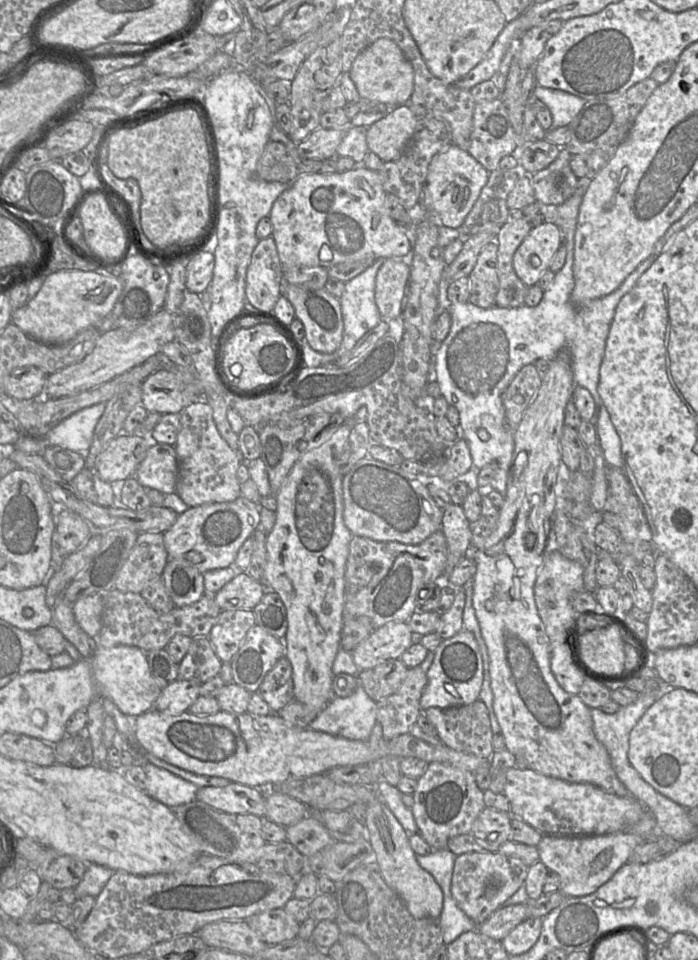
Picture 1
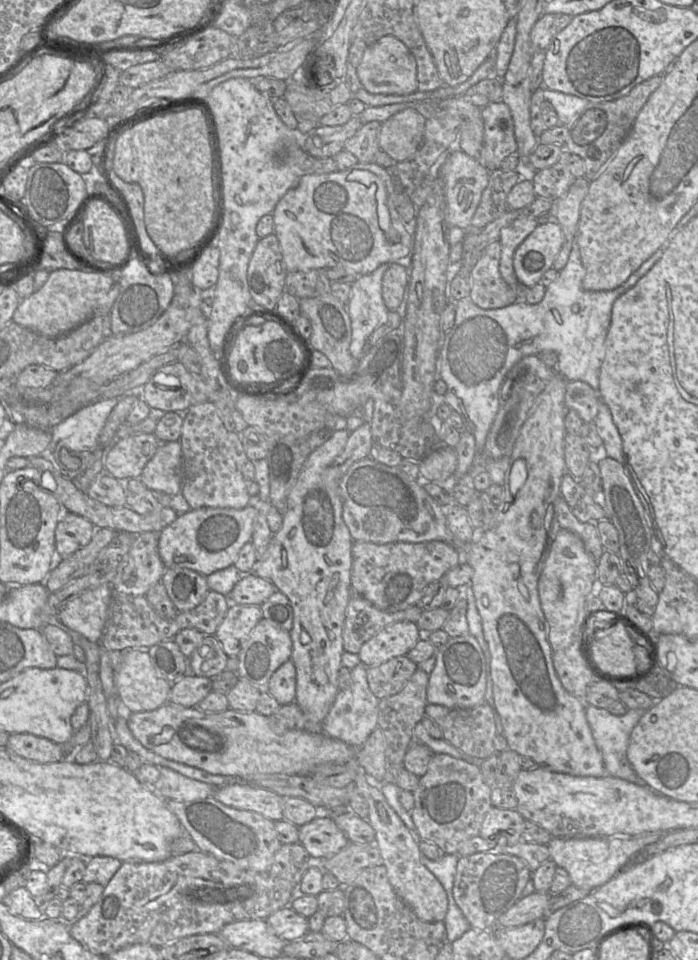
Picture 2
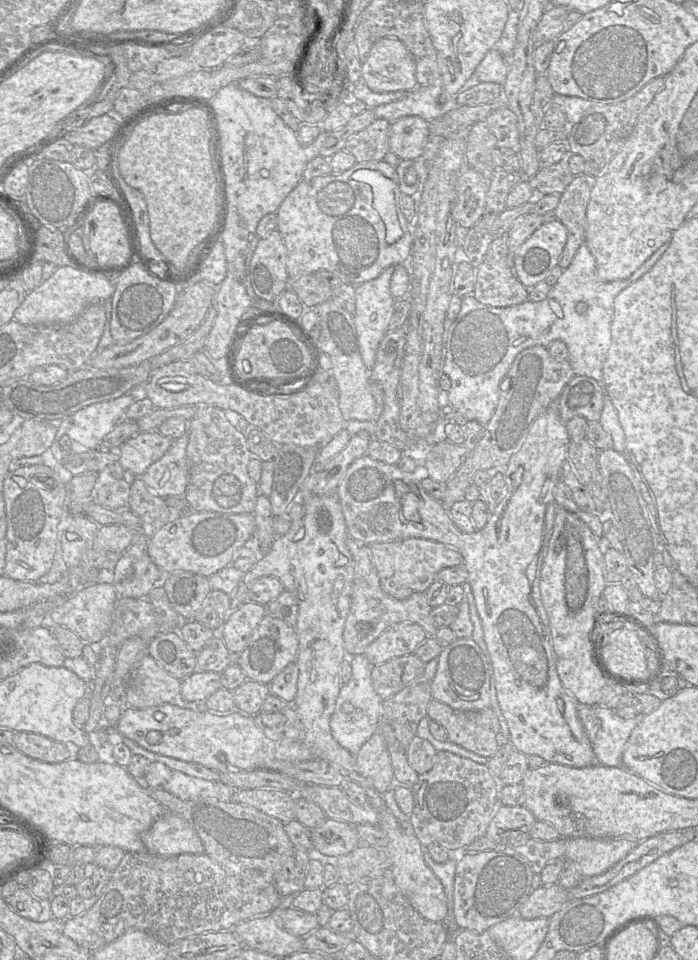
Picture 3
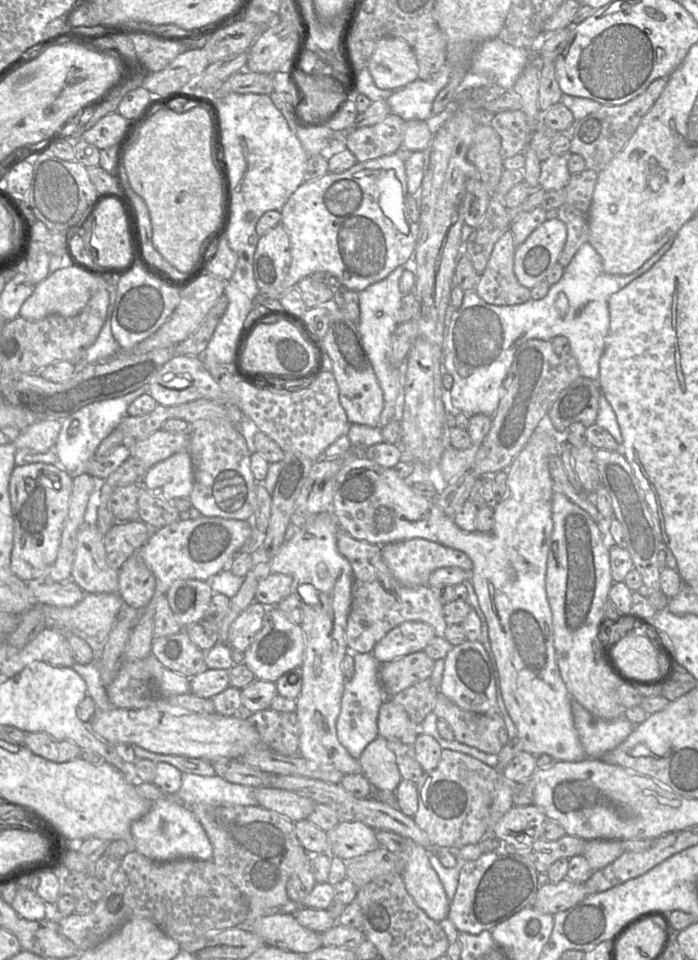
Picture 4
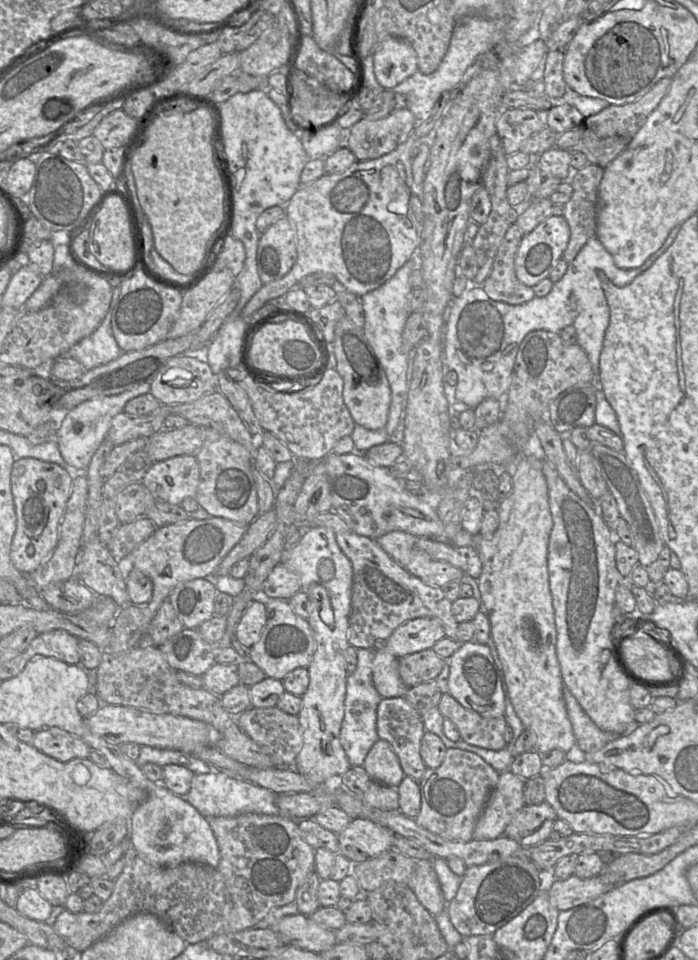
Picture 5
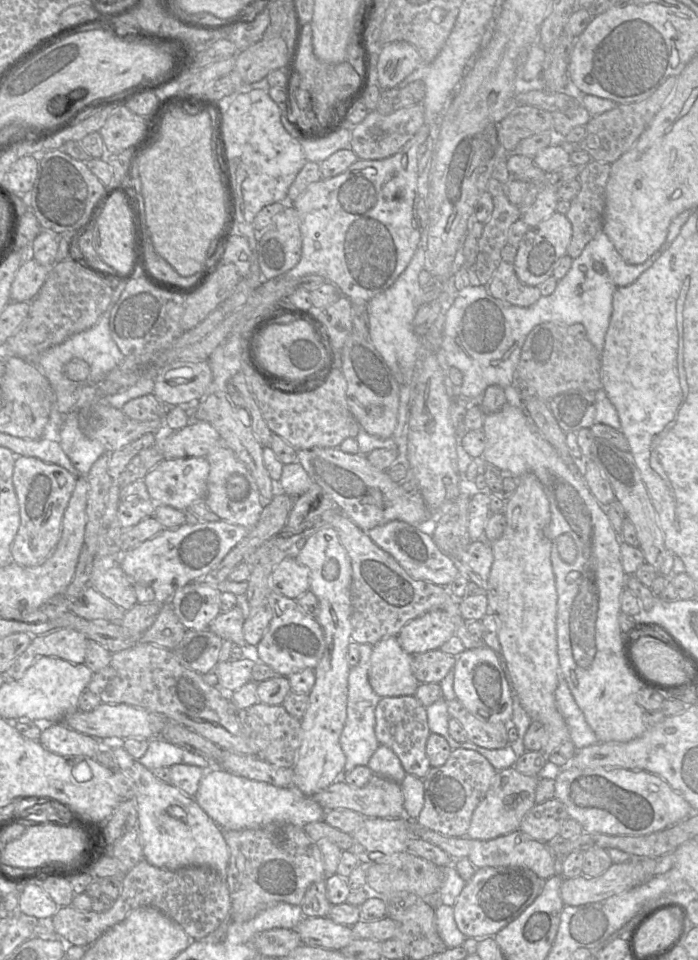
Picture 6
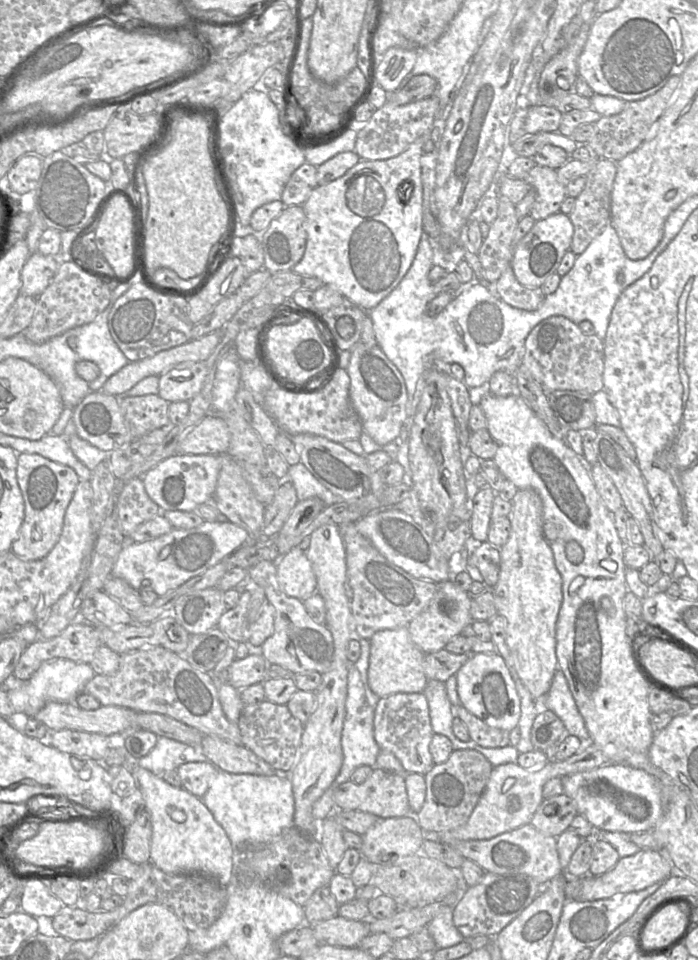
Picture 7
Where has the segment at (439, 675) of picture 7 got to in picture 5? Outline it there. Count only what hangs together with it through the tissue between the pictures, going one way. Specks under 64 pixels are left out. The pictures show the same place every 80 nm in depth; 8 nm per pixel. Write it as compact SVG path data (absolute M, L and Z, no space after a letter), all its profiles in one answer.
M432 648L416 652L399 658L399 675L408 687L432 681L441 673L446 660Z

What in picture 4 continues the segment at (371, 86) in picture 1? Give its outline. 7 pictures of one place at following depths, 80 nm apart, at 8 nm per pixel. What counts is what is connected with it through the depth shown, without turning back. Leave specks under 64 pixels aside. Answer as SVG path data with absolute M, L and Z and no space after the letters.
M382 37L375 43L367 68L375 85L383 90L398 89L418 78L418 62L411 46L402 38Z

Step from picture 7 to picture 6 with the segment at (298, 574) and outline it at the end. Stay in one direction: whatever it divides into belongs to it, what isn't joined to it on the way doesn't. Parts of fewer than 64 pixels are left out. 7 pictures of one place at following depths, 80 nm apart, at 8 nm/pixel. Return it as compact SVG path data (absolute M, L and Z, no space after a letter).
M288 555L275 565L270 578L270 591L296 600L301 595L309 591L309 586L310 570L308 567L300 564L294 555Z

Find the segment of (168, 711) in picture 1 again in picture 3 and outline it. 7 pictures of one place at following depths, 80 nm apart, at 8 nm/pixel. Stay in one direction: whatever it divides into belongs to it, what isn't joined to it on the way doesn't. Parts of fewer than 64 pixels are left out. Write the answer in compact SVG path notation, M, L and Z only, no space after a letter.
M193 672L181 681L180 695L187 705L199 705L221 688L217 672Z

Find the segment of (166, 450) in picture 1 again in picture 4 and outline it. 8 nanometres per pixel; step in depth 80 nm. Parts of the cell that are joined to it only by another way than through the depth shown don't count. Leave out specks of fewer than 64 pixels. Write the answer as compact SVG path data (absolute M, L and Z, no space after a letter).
M187 449L152 466L143 477L151 494L166 501L188 498L193 489L193 468Z

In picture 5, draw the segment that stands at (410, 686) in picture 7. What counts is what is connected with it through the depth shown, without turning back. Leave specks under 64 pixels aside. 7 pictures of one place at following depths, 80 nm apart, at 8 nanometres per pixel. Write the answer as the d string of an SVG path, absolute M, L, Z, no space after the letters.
M382 645L374 650L373 685L382 698L404 697L410 688L399 675L399 658Z

